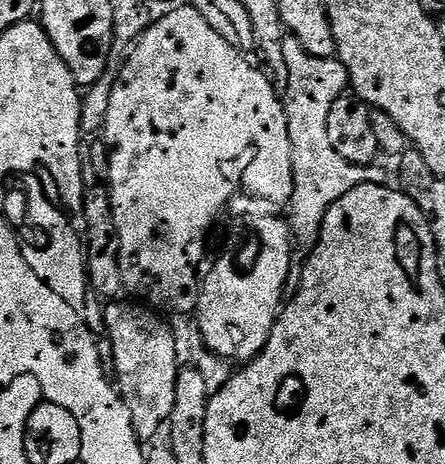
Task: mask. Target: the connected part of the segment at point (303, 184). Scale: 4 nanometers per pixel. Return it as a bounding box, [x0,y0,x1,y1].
[283,37,388,269]

